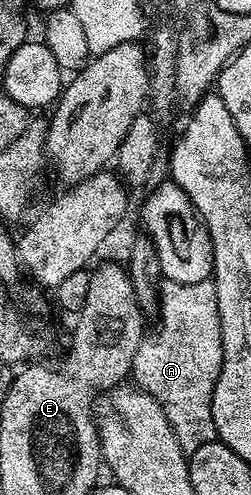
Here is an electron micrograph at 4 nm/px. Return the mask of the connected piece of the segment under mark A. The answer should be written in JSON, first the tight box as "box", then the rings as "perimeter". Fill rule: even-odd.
{"box":[133,279,224,453],"perimeter":[[[210,279],[195,283],[165,280],[161,284],[156,306],[158,328],[143,338],[134,358],[133,382],[151,395],[160,405],[160,409],[164,409],[164,417],[168,417],[176,433],[176,441],[180,441],[182,450],[187,453],[200,449],[200,445],[205,443],[215,442],[218,433],[212,417],[212,397],[216,381],[220,377],[224,345],[220,333],[220,309],[216,305],[210,305],[206,312],[202,312],[202,291],[209,292],[211,287]]]}

